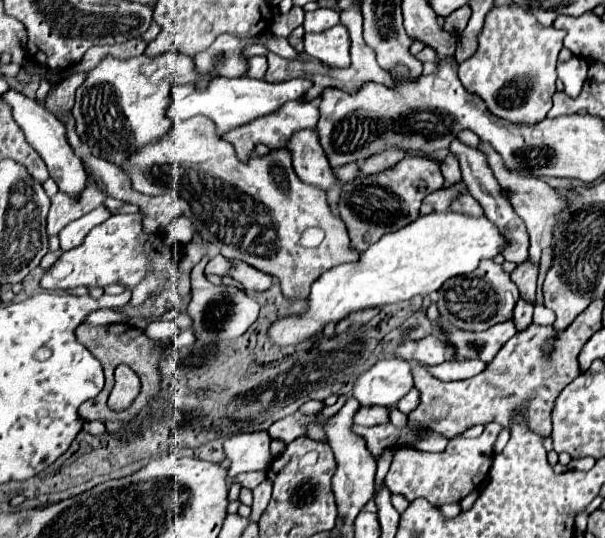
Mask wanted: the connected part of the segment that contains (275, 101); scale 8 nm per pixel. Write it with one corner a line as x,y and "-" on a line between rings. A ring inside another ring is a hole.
217,78
213,82
209,82
209,86
195,90
193,94
189,94
185,100
181,102
171,102
167,116
173,122
181,122
193,116
205,116
209,120
213,120
215,124
215,132
223,134
225,130
237,128
245,122
251,122
253,118
261,118
265,114
271,114
273,110
277,110
277,106
283,106
289,100
299,100
301,94
305,94
305,90
309,90
311,82
305,82
303,78
295,78
295,80
287,80
287,82
279,82
279,84
271,84
265,80
255,80
255,78

